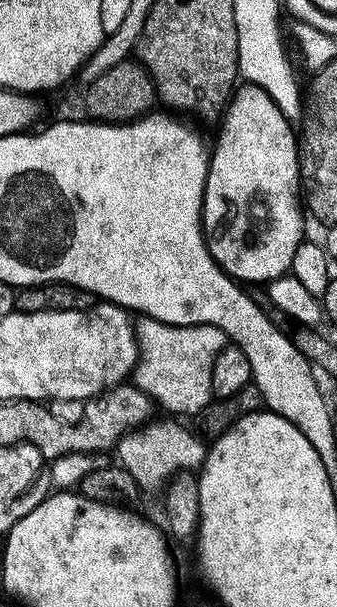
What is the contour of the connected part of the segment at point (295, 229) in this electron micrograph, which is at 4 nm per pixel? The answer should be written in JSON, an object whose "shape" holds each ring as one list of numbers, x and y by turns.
{"shape":[[249,84,243,85,231,97,225,118,226,123,222,126,218,147,213,147,212,150,210,175,206,181,206,202,202,206,206,243,218,267,235,282,269,284,277,278,287,277,293,271,296,252,307,237,300,138,299,135,298,138,294,135,294,130,290,127,293,126,291,119,284,116,272,97]]}

